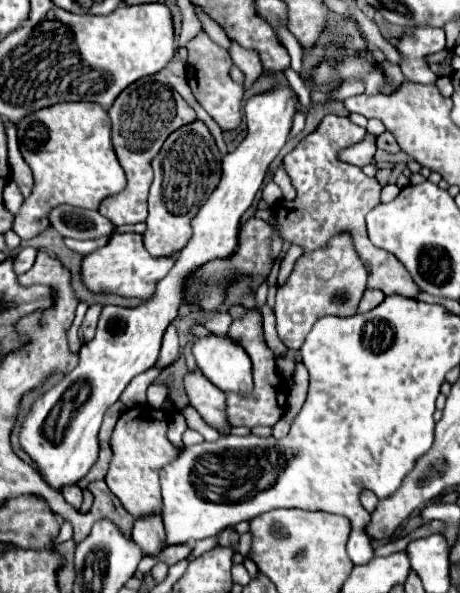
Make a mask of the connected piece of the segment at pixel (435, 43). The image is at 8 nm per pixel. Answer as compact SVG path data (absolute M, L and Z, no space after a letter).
M416 26L410 34L404 34L398 42L398 52L402 56L400 68L408 82L434 84L436 74L430 70L426 56L444 50L444 30L432 26Z

